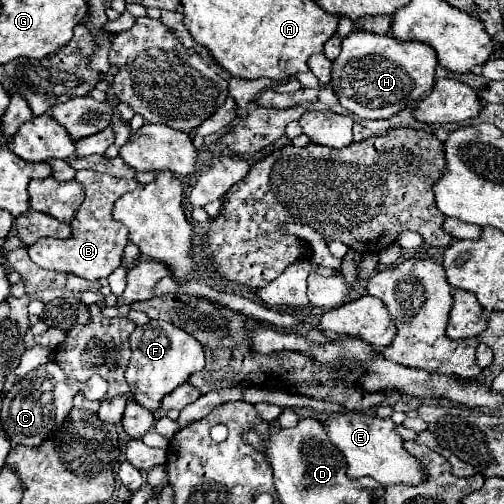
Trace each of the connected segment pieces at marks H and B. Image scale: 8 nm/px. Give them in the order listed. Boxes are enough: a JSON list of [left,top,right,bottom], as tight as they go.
[[331,31,437,119],[27,171,137,281]]

